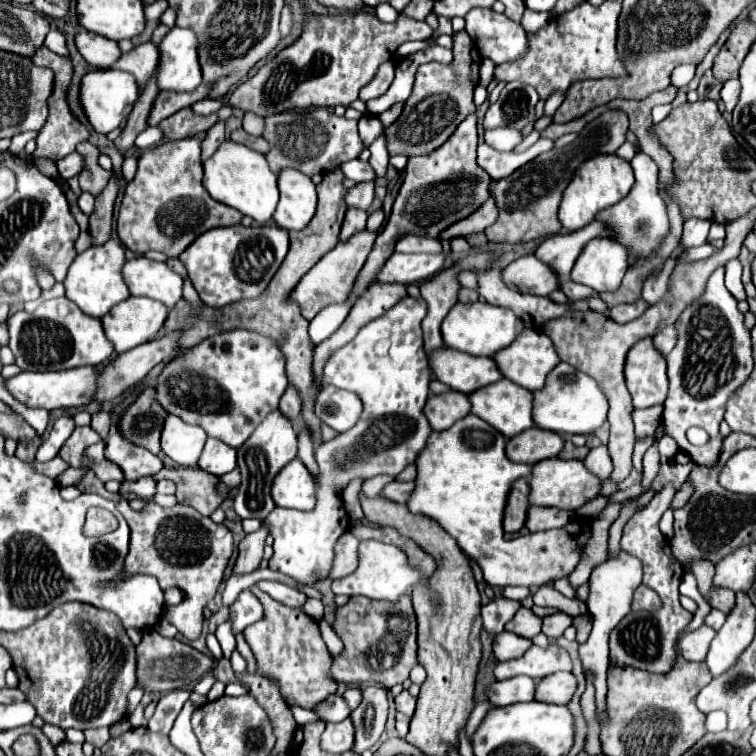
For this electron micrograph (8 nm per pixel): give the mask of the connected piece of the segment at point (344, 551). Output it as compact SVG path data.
M346 531L338 539L338 543L334 547L336 559L334 559L334 567L330 571L330 579L342 579L358 567L358 545L360 545L360 539L354 537L350 531Z

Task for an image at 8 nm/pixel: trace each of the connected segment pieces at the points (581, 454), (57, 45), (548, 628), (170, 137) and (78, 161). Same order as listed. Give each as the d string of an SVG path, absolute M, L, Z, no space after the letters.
M566 439L566 445L564 445L560 457L562 459L580 459L582 461L588 455L588 451L590 451L588 447L576 447L576 445L570 443L570 439Z
M52 29L52 31L46 35L46 41L44 41L44 45L46 45L48 49L52 49L54 53L58 53L58 55L68 55L68 49L66 49L64 35L62 35L60 31L56 31L56 29Z
M554 613L554 615L548 615L544 617L544 627L542 627L542 633L548 635L550 639L558 639L562 637L564 629L572 625L572 617L566 615L566 613Z
M190 107L180 109L178 113L170 115L168 119L164 119L160 123L160 129L164 133L164 141L176 141L176 139L186 139L186 137L194 137L198 133L204 133L212 127L212 123L218 121L226 121L232 115L230 107L222 107L220 111L208 115L208 117L198 117L192 113Z
M74 151L66 159L60 159L56 165L58 165L60 179L70 179L70 177L74 177L74 175L80 173L80 169L84 167L84 159Z

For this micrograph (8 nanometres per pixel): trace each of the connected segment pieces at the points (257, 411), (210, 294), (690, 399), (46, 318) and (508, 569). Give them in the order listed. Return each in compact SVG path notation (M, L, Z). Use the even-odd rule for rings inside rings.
M234 329L234 331L204 339L194 349L190 349L182 359L176 359L174 363L170 363L158 375L156 399L172 415L182 417L186 423L200 425L208 433L208 437L220 439L226 445L238 449L254 433L258 423L262 423L262 419L266 419L270 411L278 409L278 401L284 395L286 387L288 387L288 381L286 381L282 351L264 335L258 335L254 331Z
M270 225L218 227L200 235L178 259L186 265L194 289L208 307L226 307L242 299L258 299L276 275L290 247L286 229Z
M718 267L710 275L702 297L682 311L674 327L678 343L666 355L670 391L664 401L662 423L666 427L666 435L678 443L680 451L688 453L696 465L712 467L718 461L722 447L718 425L726 413L726 399L742 387L742 383L746 383L754 369L750 331L744 325L744 315L740 313L736 299L724 287L724 267ZM690 427L702 427L710 435L710 441L702 447L692 445L686 439L686 431Z
M70 299L44 301L32 315L18 311L8 319L10 343L16 365L22 371L60 371L80 365L102 365L114 357L114 345L106 339L100 319L82 313Z
M466 415L464 419L456 421L446 431L434 431L428 439L426 449L418 455L418 477L416 477L416 489L408 501L408 509L412 513L434 517L460 545L460 549L470 555L482 569L486 583L492 587L506 587L506 585L544 585L548 581L556 581L562 575L568 575L574 571L582 557L585 545L591 536L591 524L588 519L568 523L565 528L555 528L546 531L518 535L514 539L504 539L502 531L502 519L504 509L508 501L508 493L512 489L512 483L520 477L530 477L532 467L526 463L512 463L506 457L506 437L490 427L486 421L478 419L476 415Z

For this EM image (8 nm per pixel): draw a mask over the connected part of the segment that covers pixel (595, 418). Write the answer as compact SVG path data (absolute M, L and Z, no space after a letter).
M560 363L548 375L546 387L534 393L534 423L540 429L566 433L566 435L590 435L606 423L608 399L602 393L598 381L568 363Z

